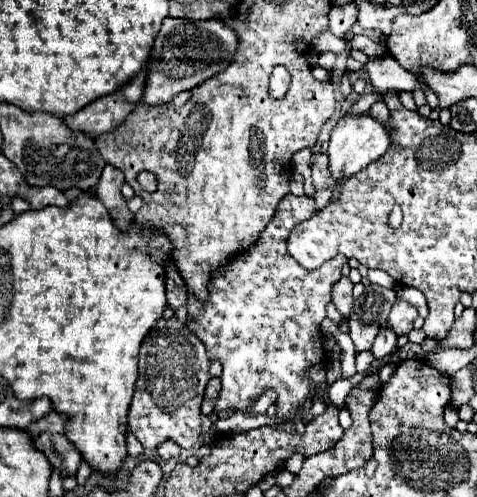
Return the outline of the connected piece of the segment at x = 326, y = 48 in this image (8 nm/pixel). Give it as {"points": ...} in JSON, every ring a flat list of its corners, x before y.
{"points":[[330,30,320,32,316,36,314,44,312,44,312,48,316,52,334,52,334,54,340,54,344,50,344,46,346,46,346,42,342,38,338,38,338,36,334,36]]}

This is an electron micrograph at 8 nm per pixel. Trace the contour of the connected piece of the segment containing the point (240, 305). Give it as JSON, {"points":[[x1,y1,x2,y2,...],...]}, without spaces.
{"points":[[288,194,276,208,270,226,262,232,258,244,254,244,242,260,230,262,224,270,210,282,210,296,208,302,198,302,194,296,188,296,188,320,186,324,206,346,208,358,218,360,224,366,222,372,222,392,216,402,216,410,238,408,246,410,254,404,266,388,274,388,278,392,278,400,274,402,278,408,278,416,292,416,298,414,306,418,312,402,308,400,308,392,312,386,326,390,326,350,324,350,324,336,320,334,320,322,326,318,326,304,332,300,330,292,334,282,342,276,342,266,348,262,344,254,334,256,322,268,306,270,302,268,286,250,290,230,318,212,318,204,308,196,292,196]]}

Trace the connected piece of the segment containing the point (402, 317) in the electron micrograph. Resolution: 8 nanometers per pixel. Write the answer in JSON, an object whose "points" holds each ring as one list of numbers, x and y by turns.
{"points":[[398,298,392,306,392,312,390,312,390,318,388,318,388,326,398,334,398,336,404,336,412,330,412,322,414,318,418,316,418,308,404,302,402,298]]}

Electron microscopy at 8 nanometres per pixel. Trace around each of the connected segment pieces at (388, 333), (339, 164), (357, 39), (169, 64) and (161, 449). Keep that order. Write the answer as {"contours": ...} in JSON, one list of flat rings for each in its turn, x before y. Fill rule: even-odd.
{"contours":[[[386,328,386,330,382,330,382,334,378,334,378,338,374,340,370,352,372,352,374,358,384,358,394,350,396,342,398,342,398,336,390,328]],[[346,114,336,128,332,130,330,136,330,144,328,144,328,170,332,174,332,178,336,182,342,182,344,178,350,178,354,174,358,174,360,170,364,170,368,164,372,164,374,160,378,160,382,154,386,154,386,150,390,148,390,134,386,134,386,128,382,122,366,116,358,116,354,118,352,114]],[[354,36,352,38,352,48,358,48,358,50,362,50,366,56,384,56,386,54,386,50,384,50,384,46,382,44,378,44,378,42,374,42,374,40,370,40,370,38,366,38,366,36]],[[166,18,162,30,156,36,156,44,152,48,152,56,148,60,148,82,144,88,144,102,158,106,168,104,172,98,184,90,192,90,206,82,208,78,220,74,234,62,234,54,238,48,236,32,224,24,222,20,210,22,194,22,194,20,178,20]],[[166,440,162,446,158,446,158,456,160,456,160,460,178,458,180,452,182,452,182,448,180,448,176,442,170,442,170,440]]]}

